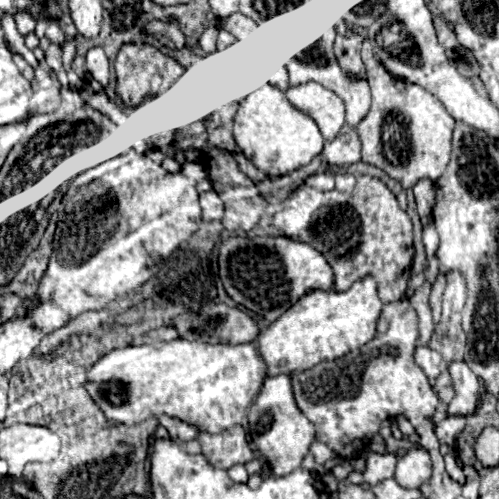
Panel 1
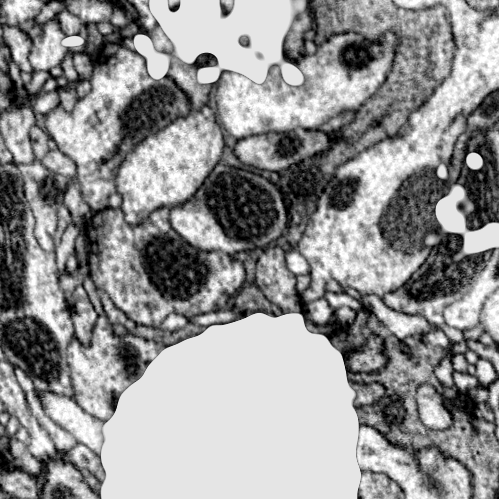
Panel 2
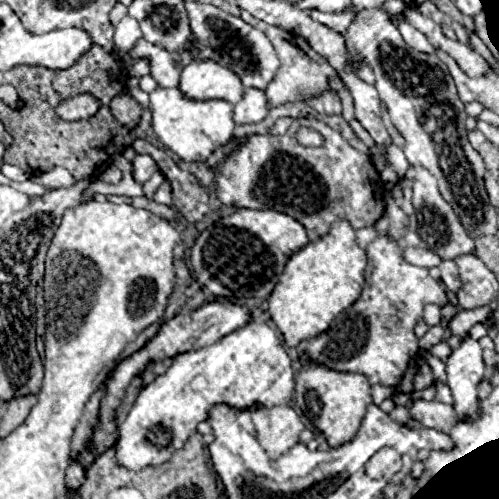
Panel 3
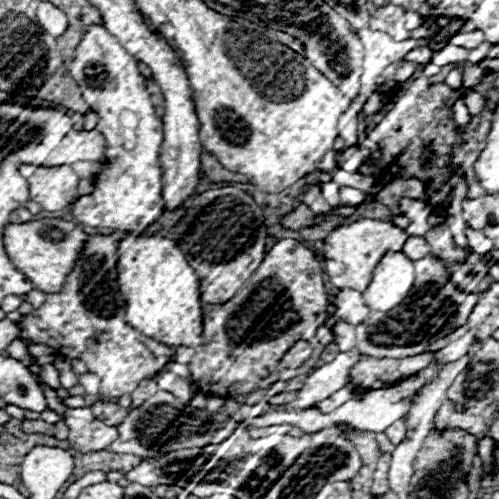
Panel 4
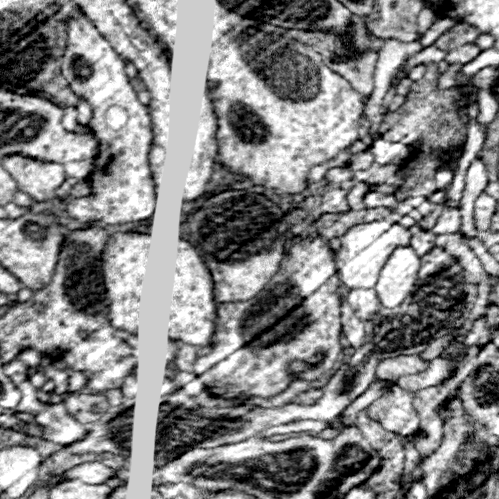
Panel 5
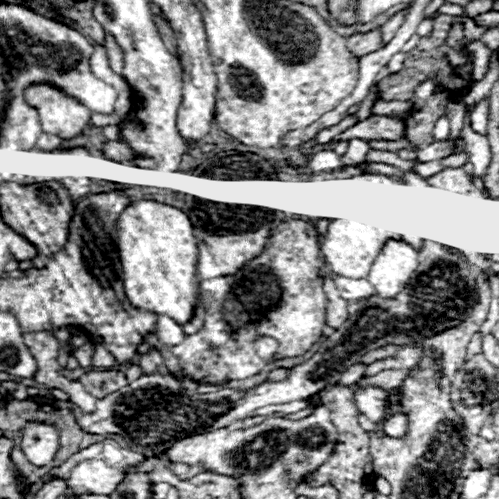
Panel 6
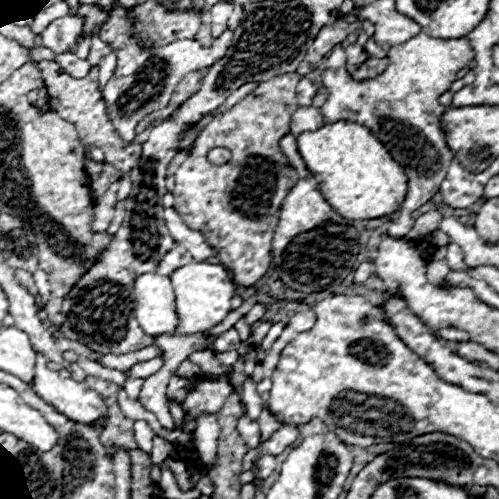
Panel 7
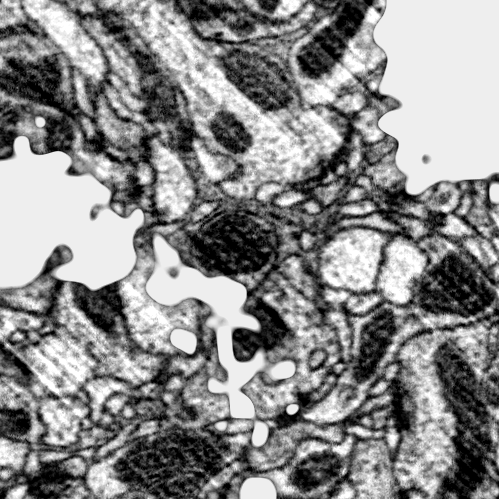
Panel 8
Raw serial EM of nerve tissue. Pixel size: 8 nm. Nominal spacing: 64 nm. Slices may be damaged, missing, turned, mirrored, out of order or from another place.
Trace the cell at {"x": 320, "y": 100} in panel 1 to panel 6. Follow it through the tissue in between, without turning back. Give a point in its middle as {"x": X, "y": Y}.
{"x": 392, "y": 272}

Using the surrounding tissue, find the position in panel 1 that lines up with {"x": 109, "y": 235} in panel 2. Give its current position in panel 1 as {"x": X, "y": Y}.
{"x": 389, "y": 275}

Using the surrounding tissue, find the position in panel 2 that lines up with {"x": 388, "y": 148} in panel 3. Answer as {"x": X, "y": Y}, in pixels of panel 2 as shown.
{"x": 71, "y": 278}

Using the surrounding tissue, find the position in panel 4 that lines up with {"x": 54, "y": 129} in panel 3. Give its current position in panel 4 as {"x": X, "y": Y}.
{"x": 421, "y": 129}

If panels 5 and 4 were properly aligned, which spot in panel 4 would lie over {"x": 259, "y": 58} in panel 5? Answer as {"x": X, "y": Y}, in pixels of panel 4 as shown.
{"x": 242, "y": 56}

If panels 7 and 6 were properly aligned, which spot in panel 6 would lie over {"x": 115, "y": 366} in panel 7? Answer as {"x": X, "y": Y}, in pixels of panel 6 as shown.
{"x": 467, "y": 186}

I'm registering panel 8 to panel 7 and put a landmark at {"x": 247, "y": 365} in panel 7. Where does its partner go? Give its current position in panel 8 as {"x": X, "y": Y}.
{"x": 346, "y": 180}

